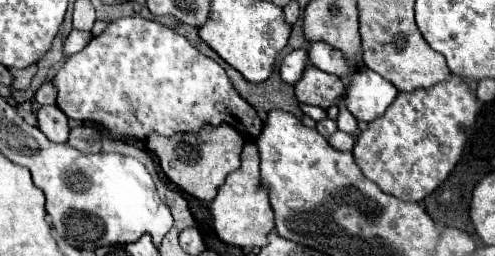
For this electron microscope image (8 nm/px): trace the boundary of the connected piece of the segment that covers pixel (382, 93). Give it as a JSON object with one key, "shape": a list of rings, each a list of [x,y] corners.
{"shape":[[[361,67],[349,81],[349,91],[345,93],[343,105],[357,121],[369,123],[385,113],[397,93],[399,91],[391,81],[383,79],[369,67]]]}

